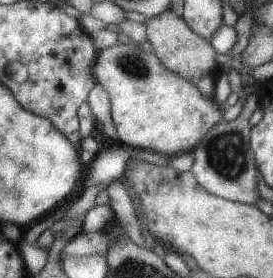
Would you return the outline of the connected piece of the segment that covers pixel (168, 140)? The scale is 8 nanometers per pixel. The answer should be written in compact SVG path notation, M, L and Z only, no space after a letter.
M120 40L113 46L100 50L93 74L96 82L108 94L110 115L116 128L115 135L126 146L155 150L170 157L182 155L192 152L211 127L223 120L224 109L219 107L213 96L203 96L196 84L167 70L155 53L143 51L136 43Z

